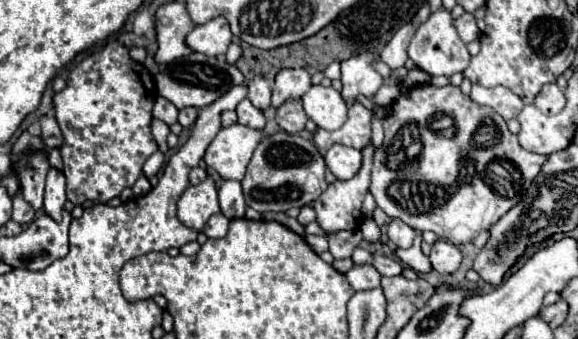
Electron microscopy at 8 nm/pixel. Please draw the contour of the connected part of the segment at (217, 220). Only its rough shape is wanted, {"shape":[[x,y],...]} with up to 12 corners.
{"shape":[[213,214],[203,228],[207,238],[223,238],[229,230],[229,218]]}

